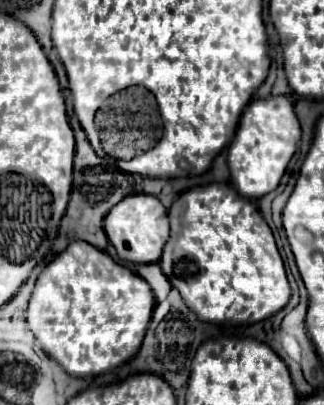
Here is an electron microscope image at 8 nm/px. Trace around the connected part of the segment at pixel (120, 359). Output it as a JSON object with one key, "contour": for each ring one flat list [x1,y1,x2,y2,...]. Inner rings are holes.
{"contour":[[77,240,71,242,67,250,61,252,39,274,33,296,29,300,27,324,35,334,35,338,39,340,43,352,47,352,53,360,57,360,67,374,83,378,83,376,103,374,131,360,137,354,143,342,143,334,149,326,153,306,155,298,147,282,143,282,143,278,135,276,129,268,117,264,107,252]]}

